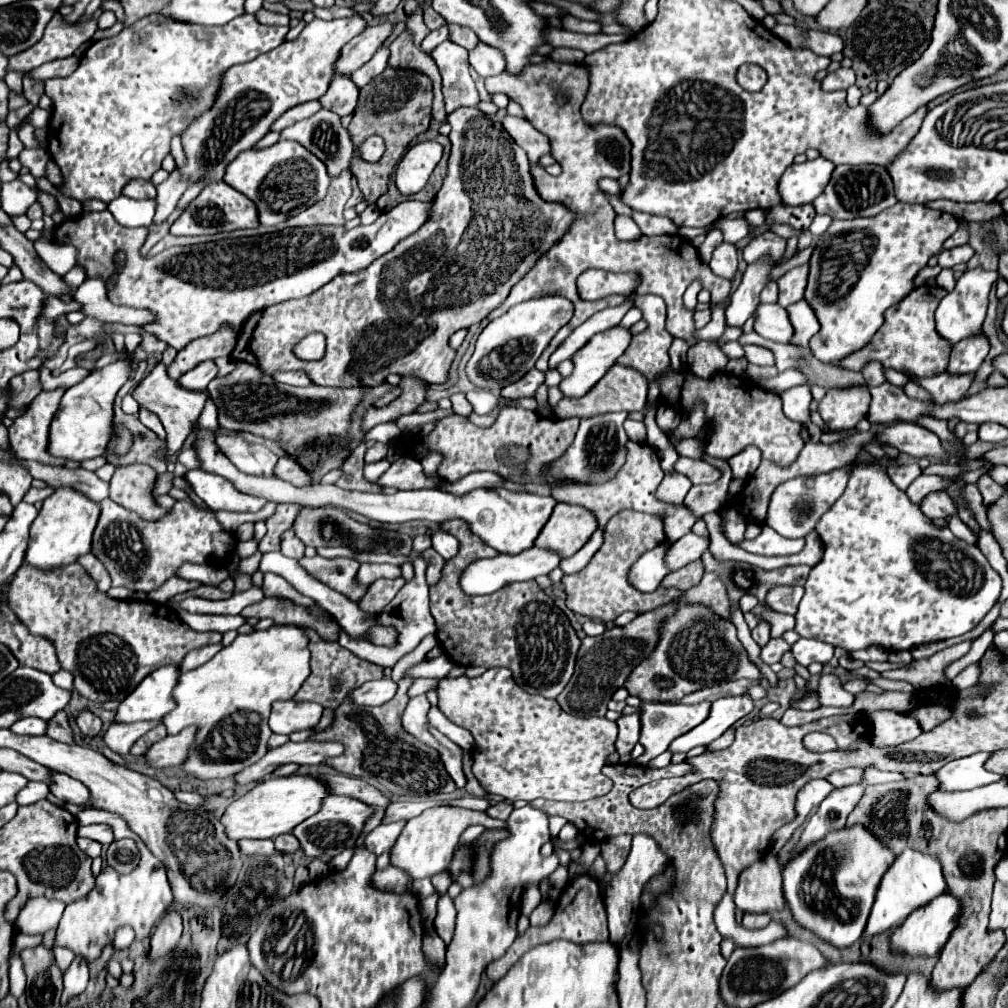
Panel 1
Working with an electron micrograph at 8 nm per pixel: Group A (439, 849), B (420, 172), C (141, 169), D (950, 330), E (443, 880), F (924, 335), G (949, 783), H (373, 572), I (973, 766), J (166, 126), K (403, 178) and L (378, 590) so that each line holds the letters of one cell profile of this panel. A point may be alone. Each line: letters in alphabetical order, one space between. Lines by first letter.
A
B K
C J
D
E
F
G I
H
L

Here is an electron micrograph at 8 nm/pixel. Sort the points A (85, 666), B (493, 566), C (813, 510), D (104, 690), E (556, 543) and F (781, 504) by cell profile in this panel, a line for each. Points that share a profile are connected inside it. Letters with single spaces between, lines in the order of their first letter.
A D
B
C F
E

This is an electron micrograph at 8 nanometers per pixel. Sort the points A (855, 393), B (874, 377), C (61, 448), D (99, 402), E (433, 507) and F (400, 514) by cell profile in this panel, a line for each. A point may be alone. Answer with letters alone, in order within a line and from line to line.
A
B
C D
E F

